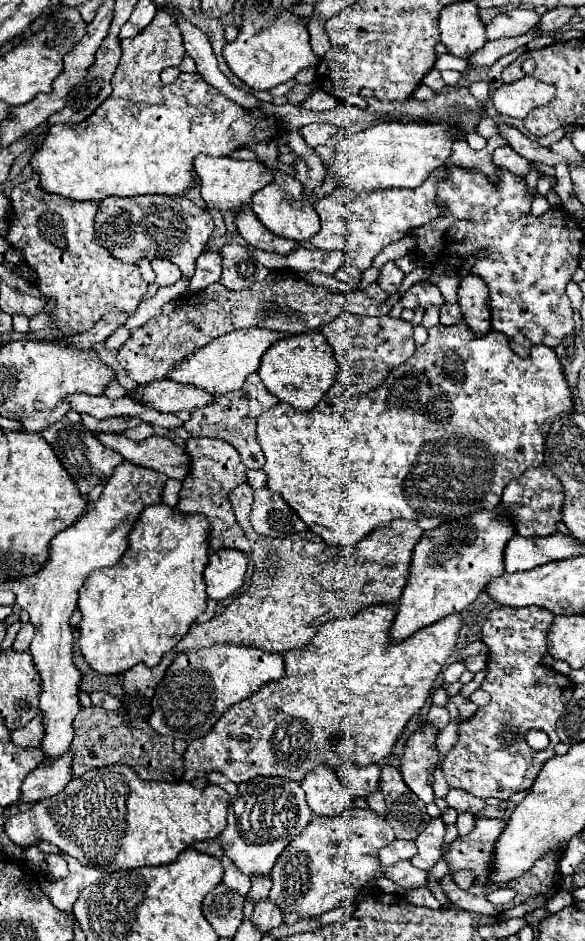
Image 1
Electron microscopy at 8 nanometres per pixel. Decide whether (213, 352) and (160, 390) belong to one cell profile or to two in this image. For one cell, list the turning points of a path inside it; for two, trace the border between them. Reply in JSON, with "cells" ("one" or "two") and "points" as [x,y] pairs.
{"cells":"two","points":[[167,378],[172,379],[173,382],[185,383],[186,385],[201,387],[201,390],[209,391],[209,394],[214,394],[215,396]]}

